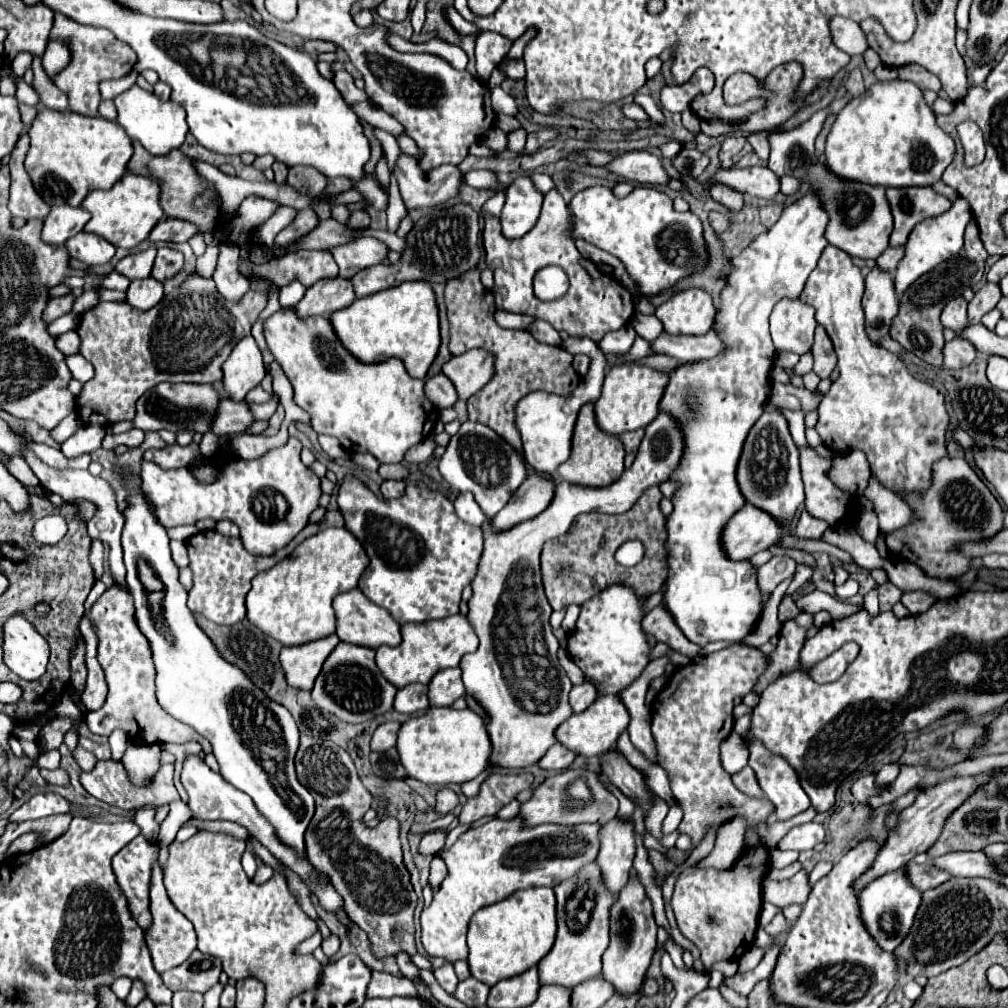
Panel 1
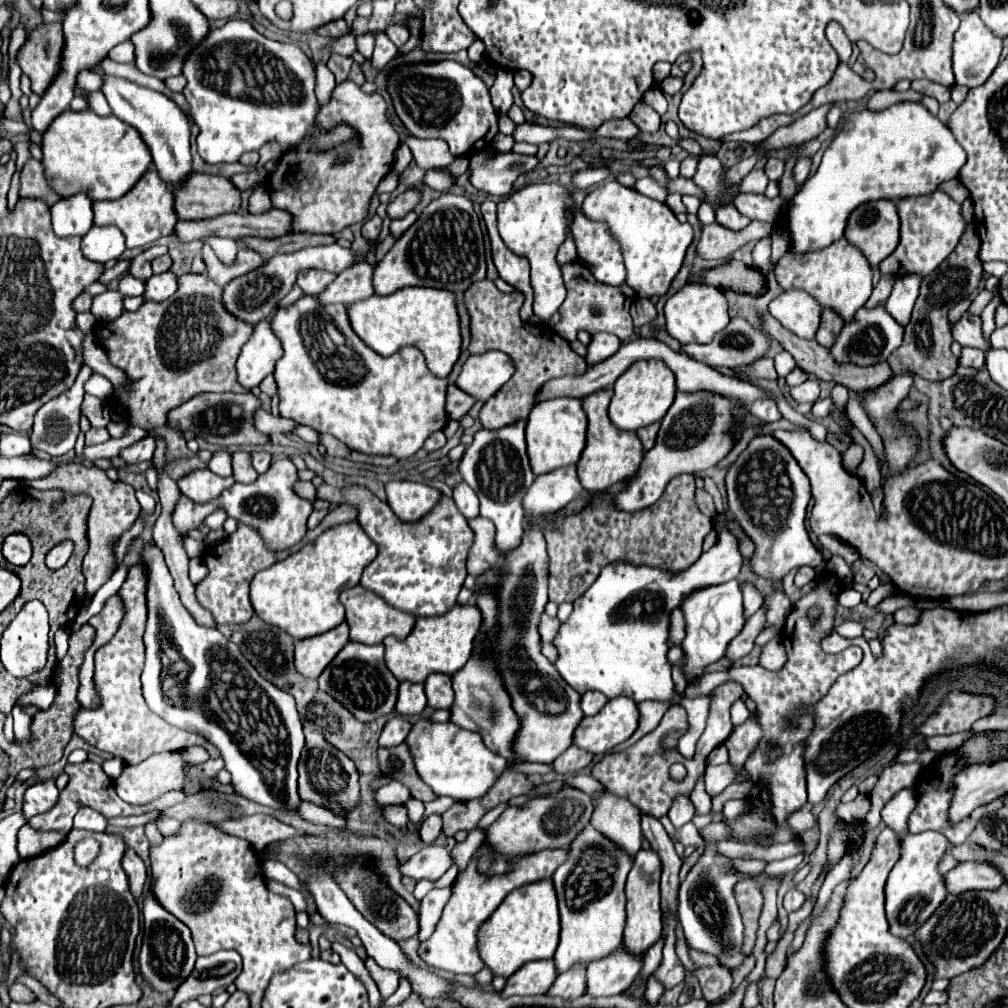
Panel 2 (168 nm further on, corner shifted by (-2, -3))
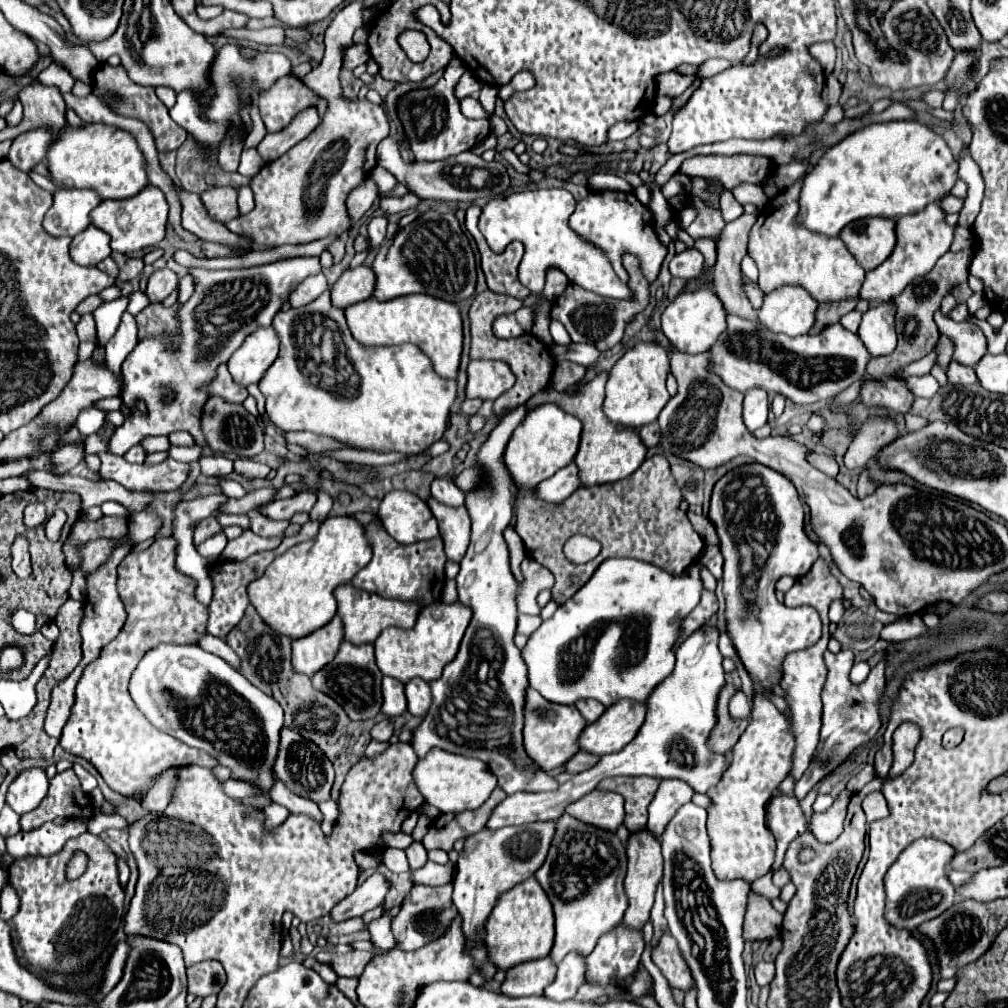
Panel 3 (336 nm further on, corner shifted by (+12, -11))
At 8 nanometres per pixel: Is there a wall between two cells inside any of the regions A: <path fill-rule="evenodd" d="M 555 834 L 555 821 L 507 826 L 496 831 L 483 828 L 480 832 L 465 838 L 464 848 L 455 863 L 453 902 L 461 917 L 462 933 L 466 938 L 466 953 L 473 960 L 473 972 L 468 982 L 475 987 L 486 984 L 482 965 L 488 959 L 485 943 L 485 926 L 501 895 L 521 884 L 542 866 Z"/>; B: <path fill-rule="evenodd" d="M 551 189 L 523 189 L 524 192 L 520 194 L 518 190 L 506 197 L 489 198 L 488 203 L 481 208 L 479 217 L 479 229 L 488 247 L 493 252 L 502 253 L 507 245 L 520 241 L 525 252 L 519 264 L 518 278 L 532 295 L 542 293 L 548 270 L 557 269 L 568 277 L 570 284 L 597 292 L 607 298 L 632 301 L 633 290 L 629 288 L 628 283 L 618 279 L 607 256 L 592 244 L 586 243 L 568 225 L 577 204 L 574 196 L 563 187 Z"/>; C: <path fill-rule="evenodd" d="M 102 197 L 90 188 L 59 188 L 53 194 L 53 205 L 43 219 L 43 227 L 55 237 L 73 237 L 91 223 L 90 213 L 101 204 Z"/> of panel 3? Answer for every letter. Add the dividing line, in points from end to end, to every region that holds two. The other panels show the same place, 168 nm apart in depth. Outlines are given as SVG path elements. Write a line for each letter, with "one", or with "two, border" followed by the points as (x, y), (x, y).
A: one
B: one
C: one

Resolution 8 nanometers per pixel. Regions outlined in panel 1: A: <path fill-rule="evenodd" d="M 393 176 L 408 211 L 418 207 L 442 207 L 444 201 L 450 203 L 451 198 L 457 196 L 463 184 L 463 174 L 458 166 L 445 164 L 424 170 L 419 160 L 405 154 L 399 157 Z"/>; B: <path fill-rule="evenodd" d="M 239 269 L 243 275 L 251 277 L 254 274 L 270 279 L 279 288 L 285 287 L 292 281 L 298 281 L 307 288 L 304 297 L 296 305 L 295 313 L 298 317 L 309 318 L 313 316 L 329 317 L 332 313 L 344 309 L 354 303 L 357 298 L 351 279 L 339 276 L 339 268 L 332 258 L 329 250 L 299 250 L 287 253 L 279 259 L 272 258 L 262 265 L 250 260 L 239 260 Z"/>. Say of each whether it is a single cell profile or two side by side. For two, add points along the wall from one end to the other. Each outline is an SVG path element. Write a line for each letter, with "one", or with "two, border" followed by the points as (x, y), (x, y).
A: one
B: two, border (338, 276), (322, 278), (307, 288)

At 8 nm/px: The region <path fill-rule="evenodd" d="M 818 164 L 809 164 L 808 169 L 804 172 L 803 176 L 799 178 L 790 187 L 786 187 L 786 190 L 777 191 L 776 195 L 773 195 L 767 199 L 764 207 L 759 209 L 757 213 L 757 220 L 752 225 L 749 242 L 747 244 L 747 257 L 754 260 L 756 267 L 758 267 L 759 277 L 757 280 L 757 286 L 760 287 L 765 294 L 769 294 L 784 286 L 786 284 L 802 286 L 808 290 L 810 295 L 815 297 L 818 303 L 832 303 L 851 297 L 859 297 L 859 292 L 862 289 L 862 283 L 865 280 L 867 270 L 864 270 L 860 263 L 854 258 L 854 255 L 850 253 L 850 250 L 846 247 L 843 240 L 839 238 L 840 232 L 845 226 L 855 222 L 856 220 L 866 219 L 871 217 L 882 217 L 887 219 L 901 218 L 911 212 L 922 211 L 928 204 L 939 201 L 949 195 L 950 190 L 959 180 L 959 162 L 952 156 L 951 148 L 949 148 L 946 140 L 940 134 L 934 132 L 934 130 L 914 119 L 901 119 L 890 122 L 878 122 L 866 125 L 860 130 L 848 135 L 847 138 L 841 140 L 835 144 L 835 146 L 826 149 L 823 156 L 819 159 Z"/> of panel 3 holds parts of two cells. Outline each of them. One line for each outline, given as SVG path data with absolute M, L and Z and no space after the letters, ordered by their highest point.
M901 119L866 125L826 149L818 164L805 176L799 198L798 223L807 230L839 237L845 226L871 217L901 218L922 211L928 204L949 195L959 180L959 162L952 156L946 140L934 130L914 119Z
M809 164L798 181L769 197L757 213L747 244L747 257L754 260L759 271L757 286L765 294L786 284L802 286L818 303L859 297L867 270L860 266L843 240L807 230L802 223L798 223L800 191L805 176L814 168L814 164Z

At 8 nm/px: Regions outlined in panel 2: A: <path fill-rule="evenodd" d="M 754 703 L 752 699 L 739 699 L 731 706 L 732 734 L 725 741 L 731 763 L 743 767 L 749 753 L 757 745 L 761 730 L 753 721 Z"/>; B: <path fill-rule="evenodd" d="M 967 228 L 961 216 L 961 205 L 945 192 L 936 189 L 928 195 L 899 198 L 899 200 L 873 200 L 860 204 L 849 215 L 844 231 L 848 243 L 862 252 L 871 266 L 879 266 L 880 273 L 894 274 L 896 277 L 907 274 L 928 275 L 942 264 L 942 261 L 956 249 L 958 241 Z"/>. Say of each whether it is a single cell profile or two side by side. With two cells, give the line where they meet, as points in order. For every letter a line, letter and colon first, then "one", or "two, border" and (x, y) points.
A: two, border (744, 699), (744, 705), (750, 714), (744, 721), (734, 726)
B: two, border (895, 201), (899, 220), (898, 241), (879, 265)

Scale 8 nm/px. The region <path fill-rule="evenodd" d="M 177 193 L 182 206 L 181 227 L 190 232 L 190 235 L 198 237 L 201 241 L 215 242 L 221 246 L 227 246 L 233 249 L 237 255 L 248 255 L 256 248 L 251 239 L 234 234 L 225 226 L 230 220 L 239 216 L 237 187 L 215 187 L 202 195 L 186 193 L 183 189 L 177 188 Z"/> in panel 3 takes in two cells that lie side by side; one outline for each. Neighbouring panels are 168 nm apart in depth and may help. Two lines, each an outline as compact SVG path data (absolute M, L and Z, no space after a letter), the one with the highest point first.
M215 187L201 195L210 217L224 225L239 216L237 199L237 187Z
M177 188L177 193L182 206L181 227L205 242L215 242L221 246L233 249L237 255L248 255L255 249L252 240L230 232L222 222L217 222L208 214L201 200L201 195L186 193Z

